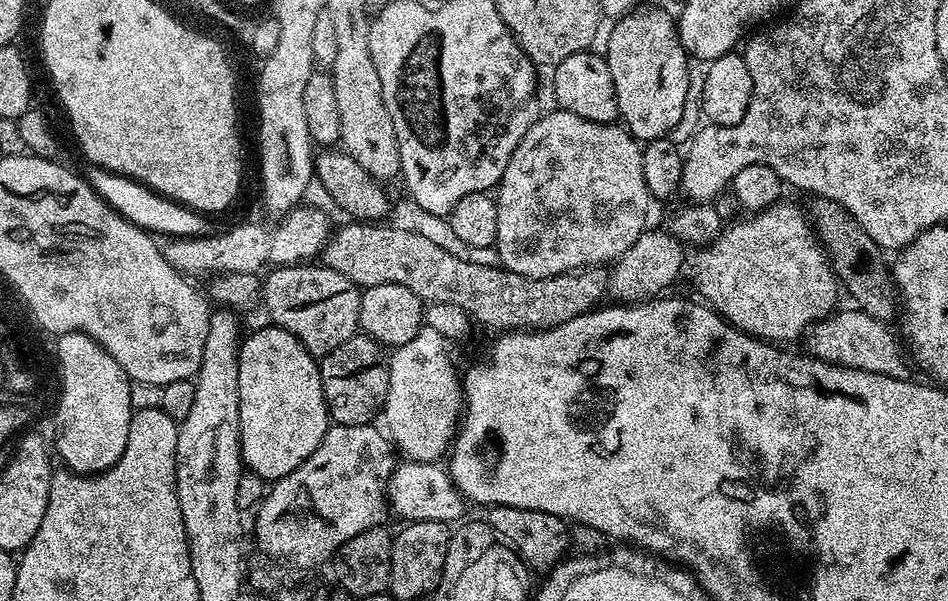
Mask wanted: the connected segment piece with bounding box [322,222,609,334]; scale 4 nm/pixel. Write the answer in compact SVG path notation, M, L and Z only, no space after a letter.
M348 222L345 228L335 229L334 235L325 244L322 253L323 267L330 270L338 270L338 274L342 274L346 278L350 278L350 282L354 282L357 288L363 290L365 288L373 288L374 286L382 286L383 284L397 284L398 286L406 286L406 290L414 290L414 294L420 300L428 304L434 303L449 303L453 306L460 306L465 314L477 324L485 324L488 328L497 328L497 333L503 334L505 332L535 332L546 328L553 328L554 326L562 326L562 322L570 322L570 318L578 318L582 314L592 311L601 303L600 299L605 299L608 290L608 274L609 269L604 266L597 266L594 268L581 268L578 272L567 272L566 274L558 274L551 276L545 280L538 278L526 278L522 274L514 274L509 272L507 268L501 266L494 268L492 266L477 266L470 262L462 262L462 258L454 258L452 254L447 253L446 250L439 249L434 246L426 238L422 238L422 234L414 234L409 228L403 226L395 226L396 228L387 228L387 223L384 222Z

